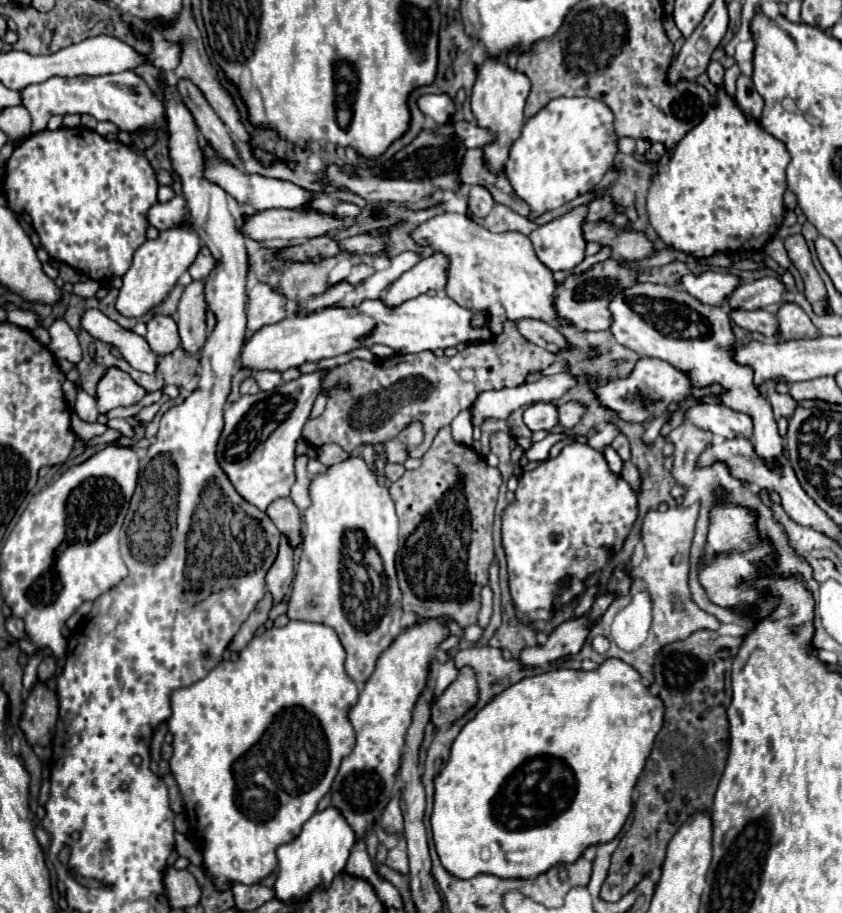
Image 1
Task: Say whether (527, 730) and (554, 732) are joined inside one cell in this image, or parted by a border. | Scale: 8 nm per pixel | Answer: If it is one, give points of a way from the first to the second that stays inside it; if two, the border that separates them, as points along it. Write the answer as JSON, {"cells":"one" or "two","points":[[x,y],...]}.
{"cells":"one","points":[[540,723]]}

